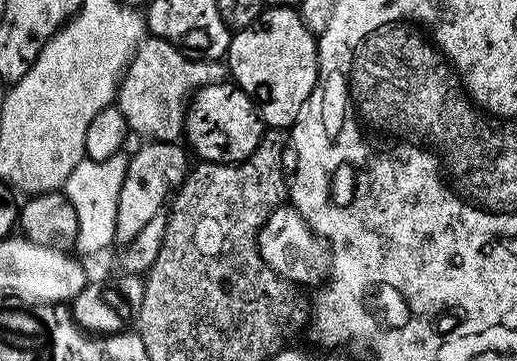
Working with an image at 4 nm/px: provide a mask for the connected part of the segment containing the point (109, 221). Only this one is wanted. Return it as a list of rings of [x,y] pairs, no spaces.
[[[123,154],[104,160],[85,158],[75,167],[73,174],[69,174],[65,191],[69,202],[73,202],[73,210],[77,212],[77,242],[74,251],[80,257],[95,256],[115,244],[117,194],[121,194],[121,182],[125,182],[127,162],[128,157]]]

